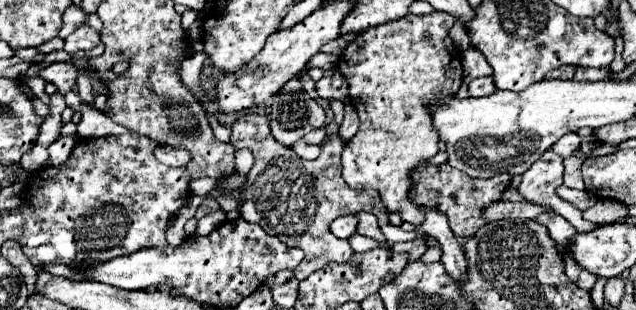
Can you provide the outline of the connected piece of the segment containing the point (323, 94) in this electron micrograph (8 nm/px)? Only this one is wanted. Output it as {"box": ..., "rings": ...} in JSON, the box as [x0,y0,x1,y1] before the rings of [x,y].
{"box":[316,68,348,102],"rings":[[[332,68],[332,70],[326,70],[324,76],[316,82],[316,92],[318,92],[320,98],[344,102],[348,98],[348,82],[340,74],[340,70]]]}

